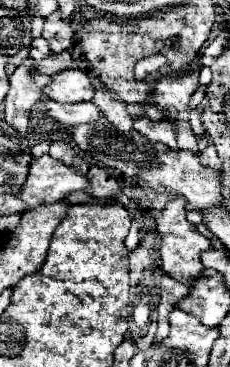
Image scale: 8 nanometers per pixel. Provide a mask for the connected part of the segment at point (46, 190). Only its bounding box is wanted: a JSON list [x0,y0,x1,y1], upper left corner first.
[18,154,88,208]

